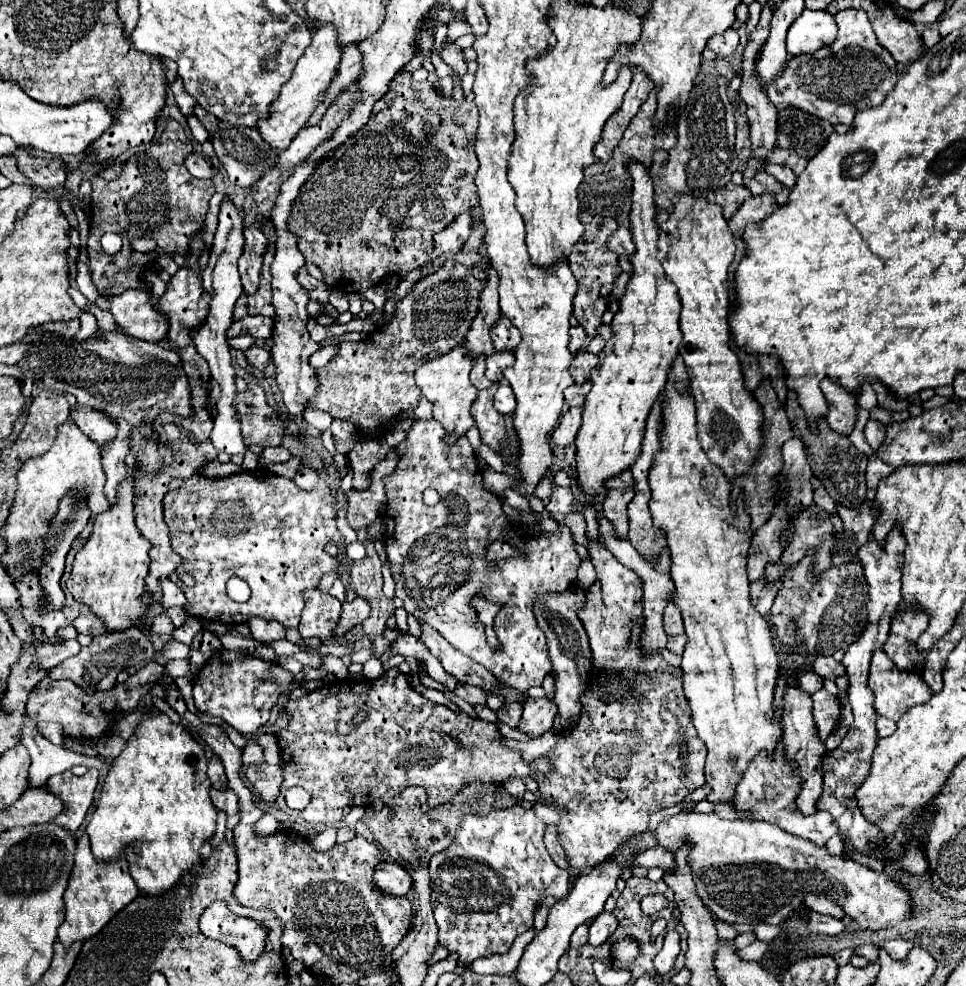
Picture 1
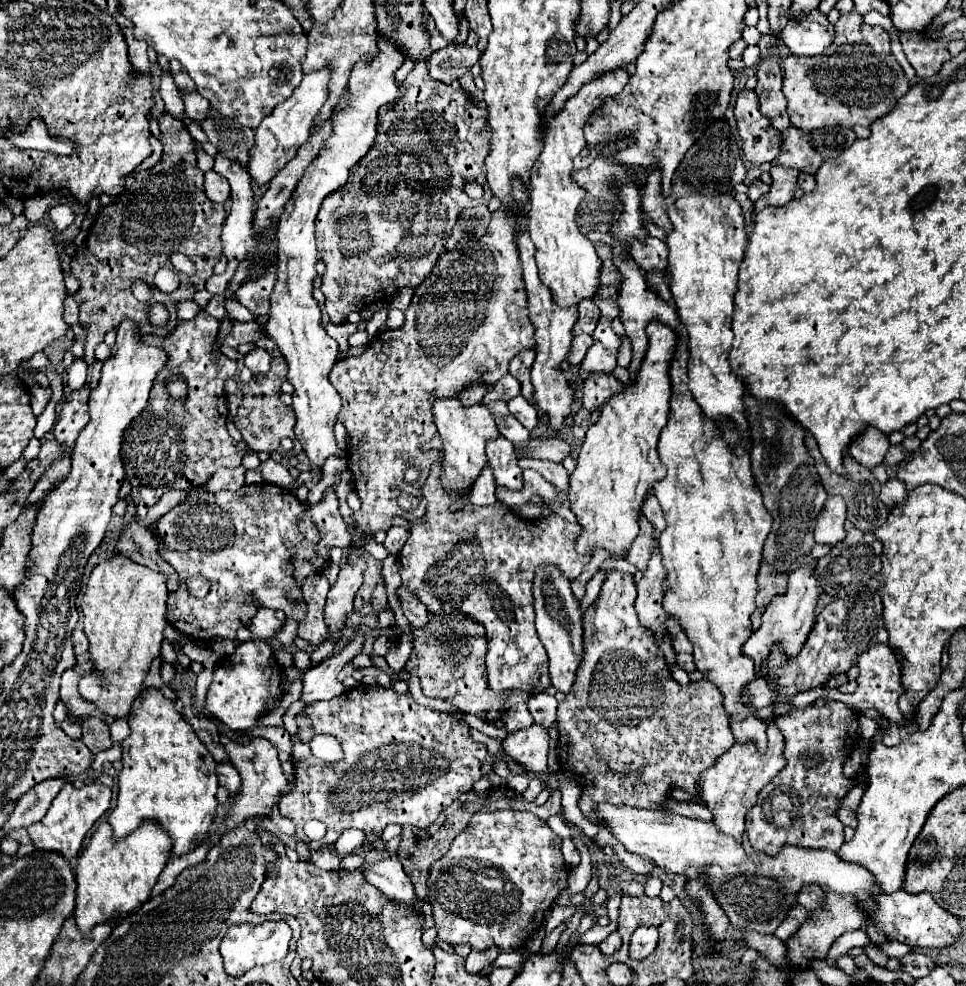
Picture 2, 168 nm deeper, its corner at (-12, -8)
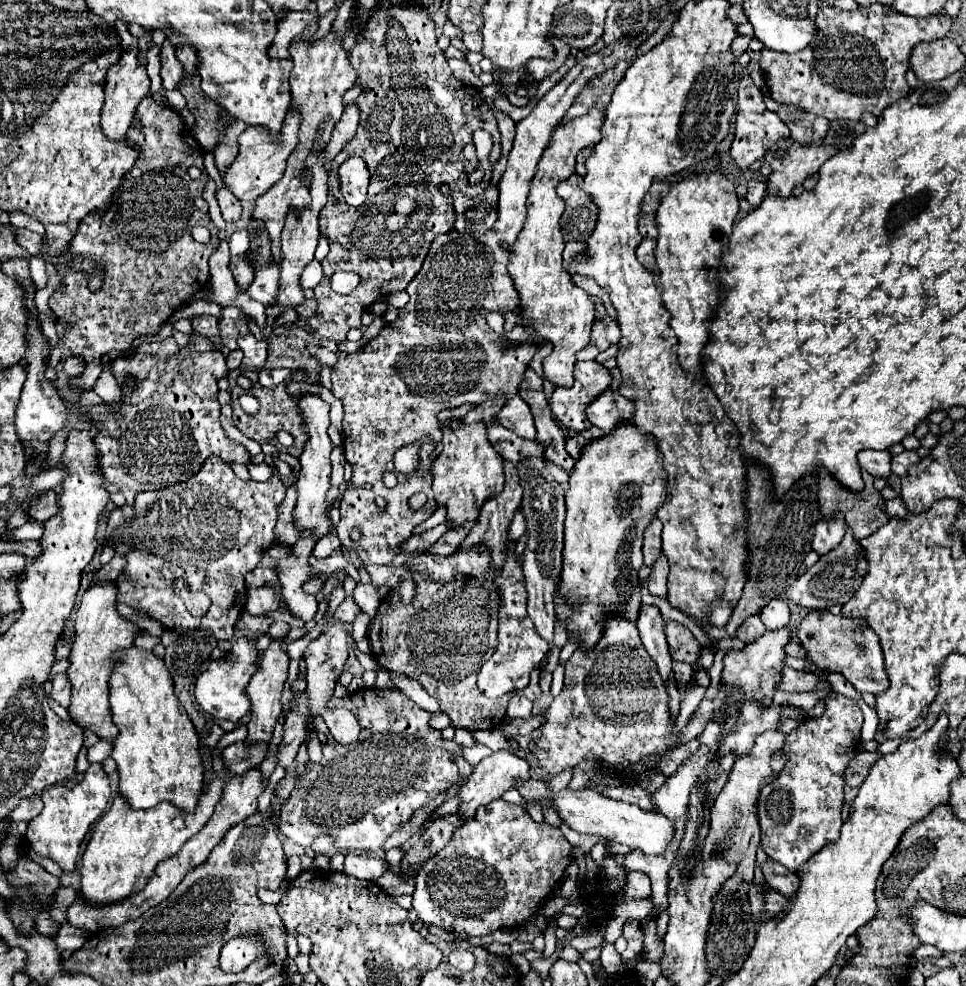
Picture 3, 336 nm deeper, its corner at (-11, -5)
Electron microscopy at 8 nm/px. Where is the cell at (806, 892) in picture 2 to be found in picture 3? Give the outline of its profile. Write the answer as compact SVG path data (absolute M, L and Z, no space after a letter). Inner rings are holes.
M767 859L761 869L763 869L763 875L765 875L765 881L777 893L781 893L785 897L791 897L799 889L799 875L787 871L787 867L783 867L781 863L775 863L775 861Z

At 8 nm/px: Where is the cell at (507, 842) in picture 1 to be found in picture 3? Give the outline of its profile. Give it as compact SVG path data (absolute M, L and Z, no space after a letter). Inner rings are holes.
M497 799L497 801L491 801L489 805L485 807L479 807L479 811L475 813L475 819L467 819L467 823L463 823L455 833L453 833L453 839L449 841L449 845L439 851L433 859L427 859L425 865L421 867L421 871L417 873L415 877L415 893L413 893L413 909L417 911L417 917L419 921L429 927L437 927L441 931L453 931L457 935L469 935L469 937L483 937L483 935L489 935L497 929L521 929L529 917L537 915L539 913L539 907L559 889L559 881L565 873L565 867L567 863L571 863L571 853L573 853L573 847L571 843L561 835L561 831L555 827L555 825L549 825L547 821L533 821L527 813L527 809L523 805L513 805L513 803L507 803L503 799Z

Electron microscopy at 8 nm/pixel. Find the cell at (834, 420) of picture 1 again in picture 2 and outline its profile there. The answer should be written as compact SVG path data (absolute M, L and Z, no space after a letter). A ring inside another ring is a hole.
M866 430L856 442L850 446L850 454L856 462L860 462L866 468L876 468L884 462L884 454L888 452L890 442L880 434L880 430Z

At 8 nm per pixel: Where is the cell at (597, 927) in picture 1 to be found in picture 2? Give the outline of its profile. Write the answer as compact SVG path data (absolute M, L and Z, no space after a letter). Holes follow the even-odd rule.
M612 932L604 942L600 942L600 944L598 944L600 952L602 952L602 954L606 954L606 956L612 956L620 946L622 946L622 940L620 940L618 932Z

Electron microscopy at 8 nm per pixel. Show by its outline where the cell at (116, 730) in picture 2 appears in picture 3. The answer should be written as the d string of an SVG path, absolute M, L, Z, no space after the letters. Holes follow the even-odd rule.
M99 739L99 743L95 743L89 749L87 759L89 759L89 763L103 763L103 757L111 757L111 751L113 751L113 743L107 743L105 739Z

